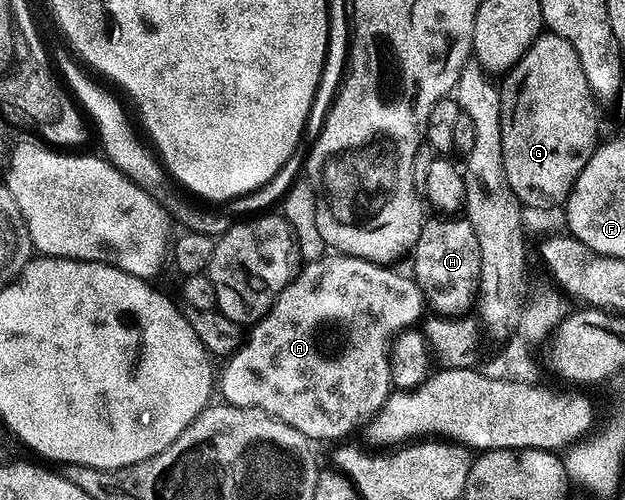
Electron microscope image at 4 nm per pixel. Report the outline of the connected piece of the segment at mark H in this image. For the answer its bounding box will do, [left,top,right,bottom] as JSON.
[413,216,481,316]

